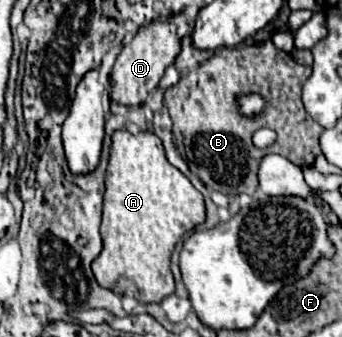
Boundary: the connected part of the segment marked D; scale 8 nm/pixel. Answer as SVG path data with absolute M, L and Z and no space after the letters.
M171 19L165 21L153 21L143 31L139 31L131 43L127 43L113 69L111 69L111 101L117 101L119 105L141 105L149 93L153 93L159 87L159 81L165 73L165 69L177 59L181 53L181 37L177 33L177 25Z

